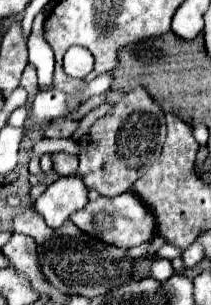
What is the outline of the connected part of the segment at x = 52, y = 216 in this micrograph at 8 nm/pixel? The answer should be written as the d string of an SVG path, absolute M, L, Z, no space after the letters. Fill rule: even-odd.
M79 176L59 178L47 186L45 194L35 200L35 206L45 208L45 212L39 214L51 228L59 228L69 220L73 212L85 208L85 204L89 202L87 192L89 190Z

